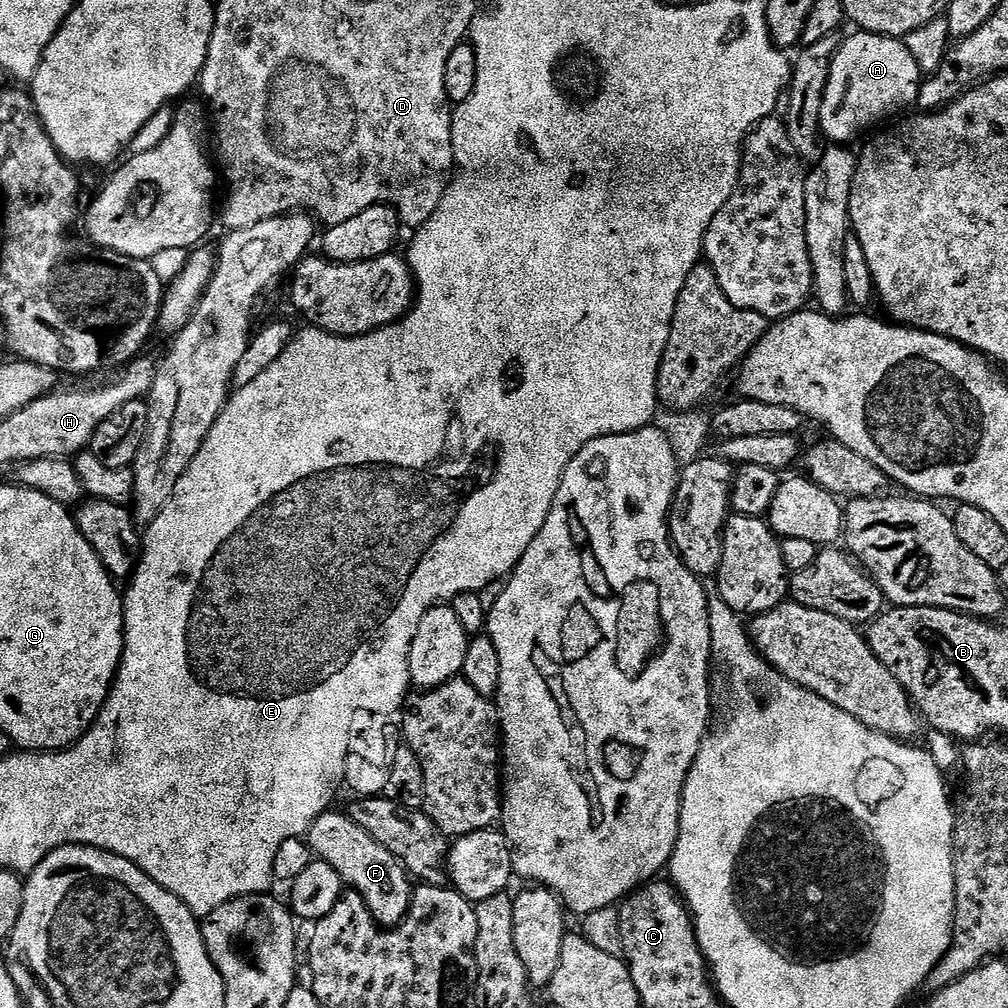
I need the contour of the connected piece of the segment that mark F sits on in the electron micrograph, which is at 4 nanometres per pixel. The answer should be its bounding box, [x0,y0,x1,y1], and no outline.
[306,810,414,926]

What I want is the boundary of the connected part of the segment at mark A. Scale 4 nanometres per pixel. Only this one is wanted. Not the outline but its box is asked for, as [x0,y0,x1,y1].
[820,30,922,146]

